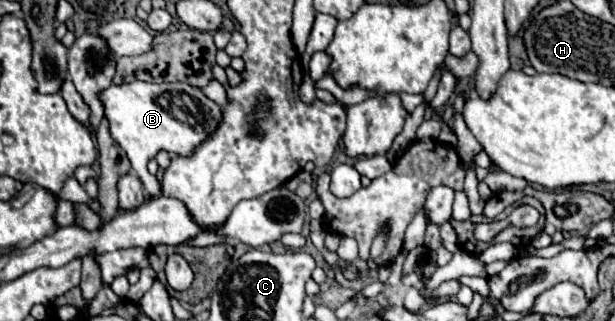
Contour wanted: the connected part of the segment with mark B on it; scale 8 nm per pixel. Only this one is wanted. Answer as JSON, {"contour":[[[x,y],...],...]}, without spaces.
{"contour":[[[134,81],[124,85],[112,85],[102,91],[104,113],[110,121],[110,133],[118,145],[126,151],[132,173],[140,177],[144,189],[150,197],[160,195],[156,177],[146,169],[148,161],[156,157],[158,151],[168,151],[174,155],[192,155],[200,141],[206,141],[220,125],[222,107],[208,99],[200,87],[188,83],[146,83]]]}

